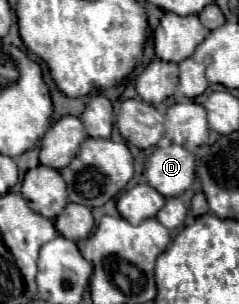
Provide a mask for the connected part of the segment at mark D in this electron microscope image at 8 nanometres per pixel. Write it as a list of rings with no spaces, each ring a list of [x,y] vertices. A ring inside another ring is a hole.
[[[181,145],[157,147],[147,161],[145,177],[163,197],[179,197],[195,179],[195,159]]]

